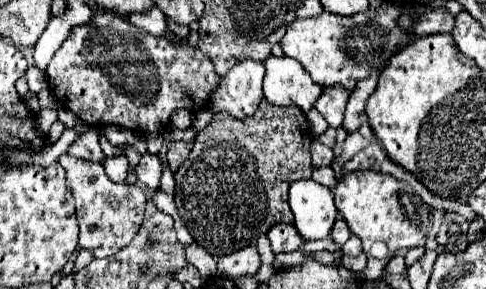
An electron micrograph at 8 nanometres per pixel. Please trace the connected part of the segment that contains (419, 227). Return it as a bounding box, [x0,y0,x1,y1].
[335,171,429,255]

